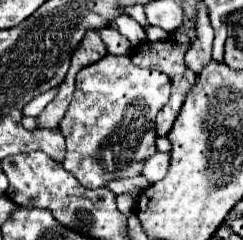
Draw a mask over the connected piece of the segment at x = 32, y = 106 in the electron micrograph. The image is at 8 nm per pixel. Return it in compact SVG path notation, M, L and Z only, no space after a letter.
M56 88L48 90L48 92L40 94L40 96L36 96L32 102L28 102L28 106L24 106L22 114L24 114L24 116L38 116L38 114L44 110L44 106L46 106L54 96L56 96Z

